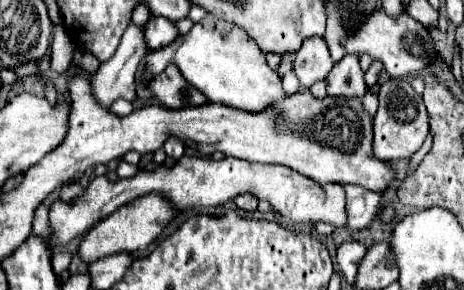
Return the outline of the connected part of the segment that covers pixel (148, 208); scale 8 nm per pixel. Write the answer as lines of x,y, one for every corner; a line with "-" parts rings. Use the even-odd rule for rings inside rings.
159,194
141,196
139,200
133,200
131,204
119,208
117,212
113,212
105,220
101,220
97,226
93,226
81,240
81,244
77,248
77,256
81,258
83,264
89,266
89,264
93,264
93,260
101,260
101,258
107,258
107,256
119,254
119,252
143,250
161,234
161,230
175,216
177,216
177,212
173,212
173,208
165,200
161,200

